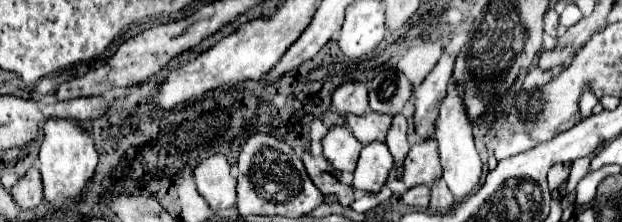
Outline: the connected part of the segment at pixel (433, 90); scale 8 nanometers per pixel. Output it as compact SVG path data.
M441 58L425 82L415 90L415 134L419 140L433 138L437 112L453 74L453 62L451 58Z

